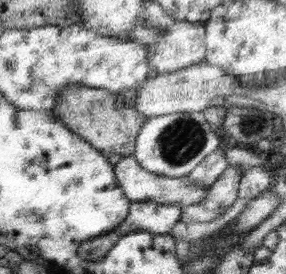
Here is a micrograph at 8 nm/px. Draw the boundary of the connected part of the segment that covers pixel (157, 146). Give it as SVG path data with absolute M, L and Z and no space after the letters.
M202 112L173 113L147 119L136 141L134 157L151 173L171 178L187 177L211 153L219 149L221 138L211 130Z

